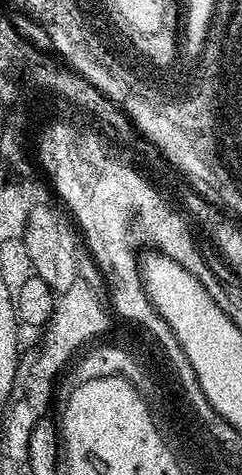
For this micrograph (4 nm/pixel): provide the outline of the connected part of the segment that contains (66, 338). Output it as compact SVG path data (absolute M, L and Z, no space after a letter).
M77 278L74 286L70 286L70 290L59 293L56 309L52 311L51 320L48 321L43 331L39 333L39 339L31 346L25 347L20 353L20 360L16 364L16 372L26 374L26 382L28 382L26 388L28 386L38 386L38 388L32 388L32 390L38 390L36 396L42 394L42 398L49 405L54 400L52 383L55 382L56 375L63 370L64 363L66 363L66 368L69 361L77 355L76 348L81 347L80 349L83 349L89 342L100 338L95 338L95 336L102 335L108 328L108 314L110 315L110 312L103 303L96 308L96 305L102 302L99 295L92 300L92 297L97 294L88 280L84 281L84 278Z

